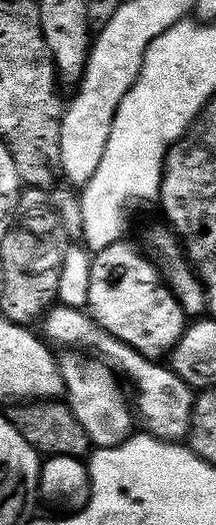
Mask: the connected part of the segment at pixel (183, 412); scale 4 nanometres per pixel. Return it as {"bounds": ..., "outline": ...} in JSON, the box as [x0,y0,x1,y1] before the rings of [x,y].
{"bounds":[43,304,194,442],"outline":[[[56,304],[47,309],[43,320],[45,332],[43,335],[51,343],[56,342],[72,348],[93,348],[94,351],[109,356],[128,375],[128,380],[132,383],[133,390],[136,391],[135,411],[138,413],[139,419],[140,416],[144,419],[144,424],[148,427],[145,429],[157,440],[180,442],[187,437],[188,423],[192,420],[194,392],[186,381],[181,380],[172,371],[171,367],[164,365],[163,368],[160,362],[143,356],[129,344],[124,344],[118,338],[114,338],[104,328],[99,328],[87,311],[79,308]]]}

